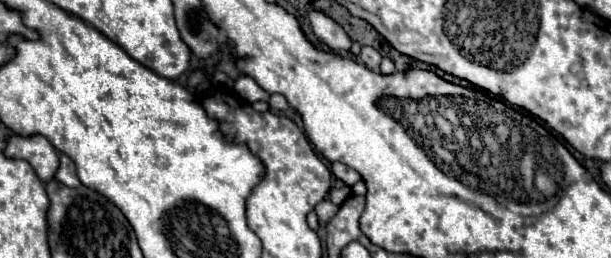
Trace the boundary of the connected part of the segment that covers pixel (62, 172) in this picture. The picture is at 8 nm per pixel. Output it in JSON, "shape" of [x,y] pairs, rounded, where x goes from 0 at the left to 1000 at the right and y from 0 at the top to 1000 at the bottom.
{"shape":[[[98,593],[98,640],[92,655],[92,694],[98,709],[111,717],[111,725],[128,725],[131,717],[128,686],[124,686],[124,663],[121,663],[121,624],[105,593]]]}

